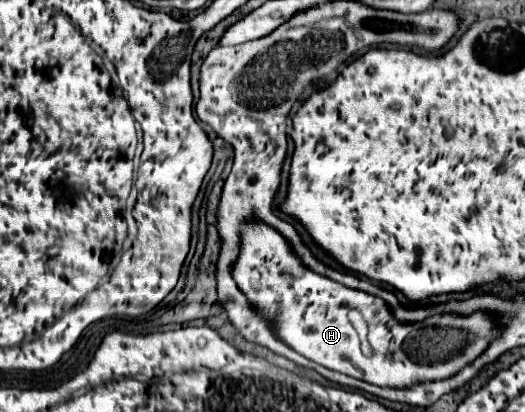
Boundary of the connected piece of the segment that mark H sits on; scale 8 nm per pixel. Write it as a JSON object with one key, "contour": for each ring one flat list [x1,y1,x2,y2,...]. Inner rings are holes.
{"contour":[[258,221,242,225,242,251,234,265,234,279,252,305,274,323,280,339,292,349,328,369,380,387,410,387,422,381,446,379,472,363,496,335,494,319,482,311,468,317,446,313,430,317,424,323,402,325,380,297,348,289,306,269,294,257,284,237],[350,311,362,313,368,325,364,339,356,333],[364,343,370,347,370,353,364,351]]}

